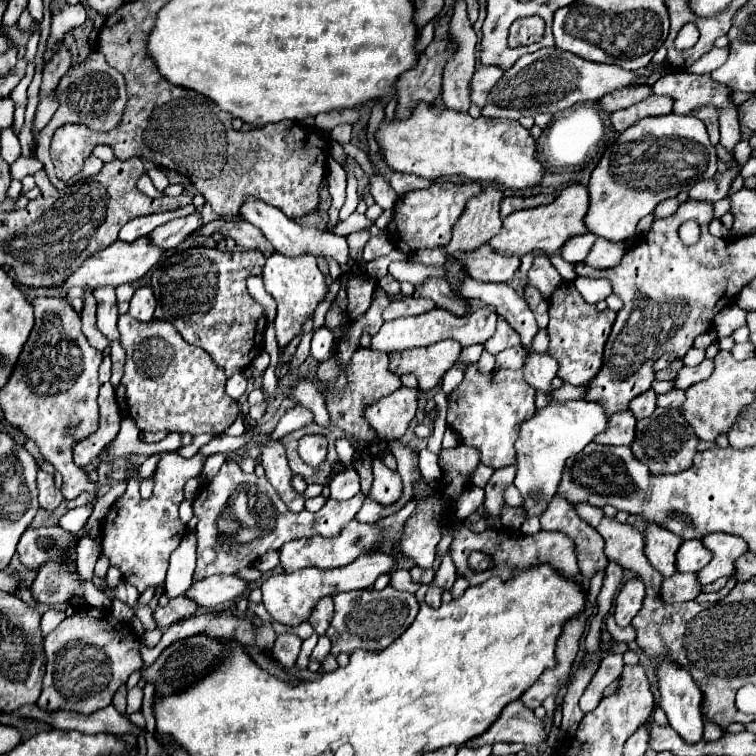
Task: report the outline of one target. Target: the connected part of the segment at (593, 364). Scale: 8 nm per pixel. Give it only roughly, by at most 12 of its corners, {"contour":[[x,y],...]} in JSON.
{"contour":[[563,281],[549,297],[549,355],[587,385],[603,365],[615,311]]}

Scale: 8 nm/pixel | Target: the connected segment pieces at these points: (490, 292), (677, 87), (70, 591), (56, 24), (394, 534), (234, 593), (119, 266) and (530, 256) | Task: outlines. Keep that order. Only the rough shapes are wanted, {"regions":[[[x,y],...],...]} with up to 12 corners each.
{"regions":[[[467,279],[467,299],[495,305],[527,349],[537,333],[533,311],[507,283]],[[673,71],[651,85],[671,95],[677,115],[713,105],[719,111],[721,145],[739,141],[731,91],[689,71]],[[49,561],[31,585],[41,605],[59,605],[81,595],[89,605],[109,609],[111,599],[91,581],[79,583],[69,565]],[[65,5],[53,15],[45,61],[65,33],[83,25],[85,7]],[[417,499],[377,525],[353,519],[337,537],[307,537],[279,549],[285,573],[331,569],[383,551],[413,569],[399,539]],[[213,575],[191,585],[201,607],[237,601],[247,589],[239,575]],[[149,237],[85,259],[65,281],[91,289],[141,279],[165,253]],[[533,251],[521,257],[521,283],[525,285],[527,271],[537,255],[547,255],[545,251]]]}

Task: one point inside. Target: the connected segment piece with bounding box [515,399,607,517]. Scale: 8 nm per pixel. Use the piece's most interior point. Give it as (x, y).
(552, 435)

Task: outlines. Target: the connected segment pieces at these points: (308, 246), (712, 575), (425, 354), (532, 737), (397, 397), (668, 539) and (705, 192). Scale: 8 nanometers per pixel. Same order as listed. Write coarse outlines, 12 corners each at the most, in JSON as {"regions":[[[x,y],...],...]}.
{"regions":[[[247,197],[239,217],[283,255],[327,255],[351,269],[347,239],[303,227]],[[737,535],[703,539],[713,559],[697,575],[703,585],[735,573],[747,553]],[[445,339],[389,354],[389,371],[415,373],[433,389],[459,359],[461,345]],[[521,701],[509,703],[501,717],[465,747],[499,741],[541,745],[541,721]],[[401,387],[365,409],[373,431],[401,437],[417,411],[417,389]],[[647,525],[645,557],[663,577],[677,571],[683,539]],[[739,171],[717,173],[693,185],[689,199],[719,201]]]}

